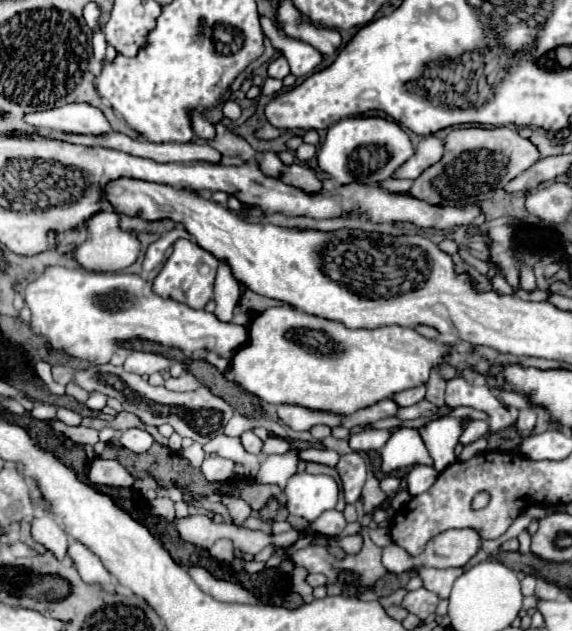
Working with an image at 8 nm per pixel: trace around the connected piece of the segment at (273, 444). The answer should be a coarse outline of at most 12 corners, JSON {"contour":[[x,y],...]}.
{"contour":[[269,436],[263,442],[263,454],[283,454],[291,444]]}

